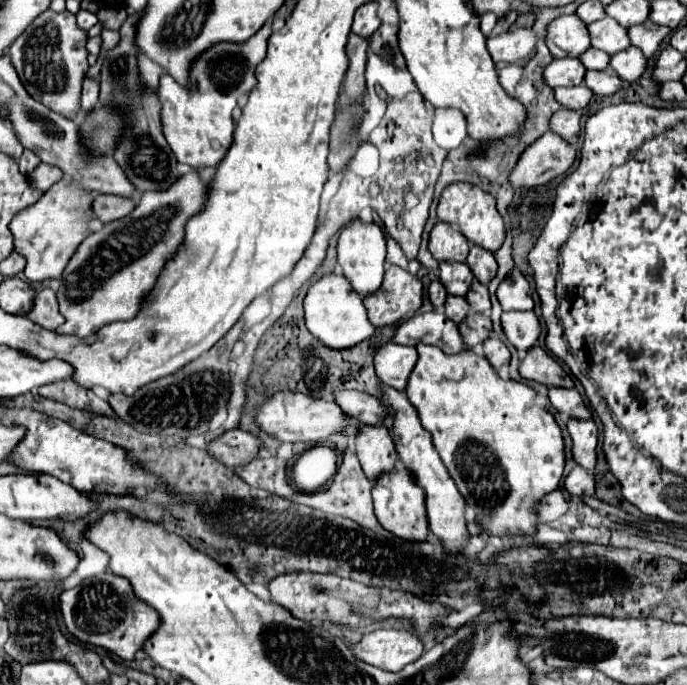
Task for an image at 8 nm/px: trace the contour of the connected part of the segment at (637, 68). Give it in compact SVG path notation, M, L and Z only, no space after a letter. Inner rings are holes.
M629 47L625 51L619 51L611 57L611 69L623 77L623 81L637 81L645 69L647 69L647 59L643 57L643 53L639 53L639 49Z

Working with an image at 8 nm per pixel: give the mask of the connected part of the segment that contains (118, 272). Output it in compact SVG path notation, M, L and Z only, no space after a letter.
M191 171L179 177L167 191L143 193L131 215L107 223L101 231L89 235L77 247L61 277L57 301L65 323L57 333L89 337L107 323L135 317L143 297L153 289L161 267L183 243L185 221L203 207L205 191L207 183L197 171Z

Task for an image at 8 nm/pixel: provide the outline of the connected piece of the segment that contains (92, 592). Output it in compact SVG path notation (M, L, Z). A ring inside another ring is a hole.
M109 571L101 573L101 575L95 575L91 579L85 579L81 581L77 587L69 589L69 591L63 591L61 597L59 597L59 609L61 609L61 615L63 615L63 621L65 621L65 627L67 631L79 641L79 643L85 643L85 645L97 645L97 647L103 647L107 651L111 651L113 655L121 657L123 661L133 661L135 659L135 653L143 647L145 639L157 629L159 625L159 615L157 611L153 611L149 605L145 605L143 601L139 601L133 591L131 591L131 583L123 577L117 577Z

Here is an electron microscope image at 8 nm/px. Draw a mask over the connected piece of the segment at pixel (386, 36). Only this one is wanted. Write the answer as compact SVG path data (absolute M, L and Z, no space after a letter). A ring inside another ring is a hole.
M381 25L373 35L371 35L371 49L379 51L379 55L387 53L387 61L393 63L395 67L405 69L405 57L399 49L397 41L397 25Z

